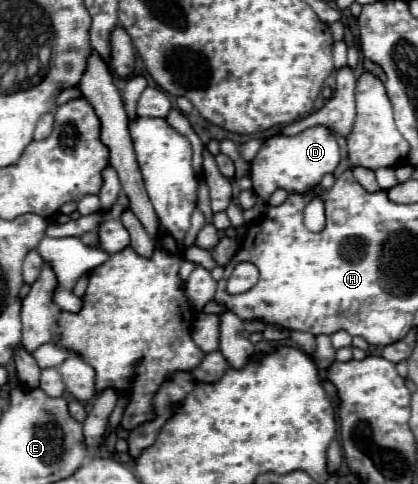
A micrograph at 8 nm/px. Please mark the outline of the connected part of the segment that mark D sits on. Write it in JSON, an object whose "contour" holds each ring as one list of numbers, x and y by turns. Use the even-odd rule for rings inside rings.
{"contour":[[326,126,308,128,296,136,272,136,260,148,256,158,252,160,252,184,258,198,268,200,270,194,278,188,284,188,288,194,306,192,316,186,324,174,334,172,340,162,340,148,334,138,334,132]]}

